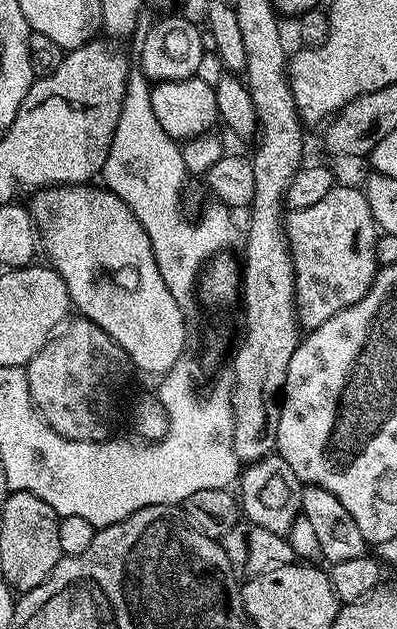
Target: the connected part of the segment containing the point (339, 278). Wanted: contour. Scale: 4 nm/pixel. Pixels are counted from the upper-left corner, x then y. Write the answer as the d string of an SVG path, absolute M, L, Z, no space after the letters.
M341 183L334 184L333 189L327 191L327 199L319 199L319 203L311 207L292 210L284 218L284 223L285 238L289 240L289 253L293 256L297 320L302 330L318 329L339 311L359 303L359 299L363 299L363 295L367 295L367 291L372 287L379 268L379 230L364 192L360 188L352 189L351 186Z

